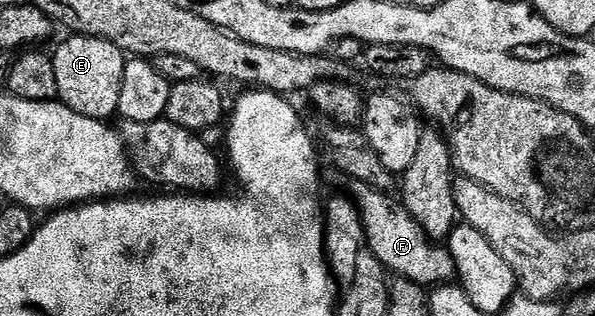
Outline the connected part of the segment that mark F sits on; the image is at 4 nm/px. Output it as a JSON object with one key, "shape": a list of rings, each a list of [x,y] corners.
{"shape":[[[352,181],[348,186],[348,194],[357,204],[365,226],[367,250],[379,257],[386,272],[409,279],[426,289],[448,284],[454,278],[455,268],[448,246],[438,245],[430,239],[400,198],[384,191],[376,191],[371,185],[363,185],[363,181]]]}

